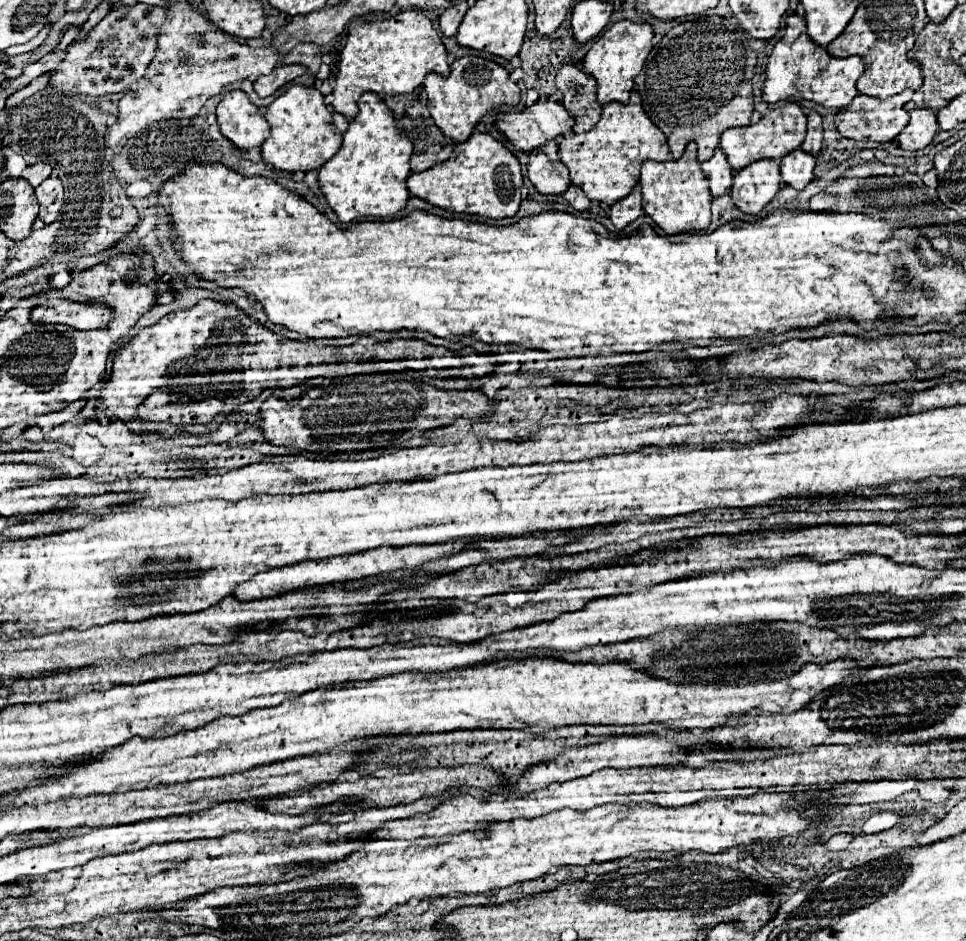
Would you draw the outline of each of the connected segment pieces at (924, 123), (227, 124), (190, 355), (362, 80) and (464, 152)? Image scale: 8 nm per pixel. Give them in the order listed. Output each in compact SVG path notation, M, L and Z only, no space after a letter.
M916 109L910 111L910 121L896 137L896 143L900 149L918 151L928 147L936 133L938 133L936 113L932 109Z
M228 91L218 103L216 115L222 135L242 151L260 147L270 133L268 121L244 91Z
M200 301L188 311L176 311L162 317L156 325L144 327L134 335L124 347L118 349L112 365L112 373L100 390L100 403L96 403L96 419L122 419L130 421L130 413L137 412L139 405L150 393L150 377L182 377L182 375L212 375L212 373L228 373L242 369L244 355L244 339L248 337L248 327L252 319L240 311L234 303L220 301Z
M402 11L390 19L356 21L348 33L348 41L340 55L340 71L334 85L332 107L348 119L358 115L358 99L362 93L372 91L378 95L402 95L412 93L424 83L428 73L446 77L450 67L446 63L446 49L440 35L432 27L432 21L422 11Z
M474 131L468 141L456 145L454 157L434 169L412 173L408 177L410 195L424 199L426 203L454 213L470 213L488 219L514 217L520 207L522 173L518 159L488 133Z

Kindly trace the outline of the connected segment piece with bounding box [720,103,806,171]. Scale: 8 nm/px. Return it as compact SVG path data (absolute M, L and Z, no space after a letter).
M784 103L782 107L774 109L770 115L762 117L758 123L738 129L726 129L720 137L720 149L726 153L728 163L734 171L748 167L760 159L782 159L784 155L800 149L806 135L806 115L796 103Z

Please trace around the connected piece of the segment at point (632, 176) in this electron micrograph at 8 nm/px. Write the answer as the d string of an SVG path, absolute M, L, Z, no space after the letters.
M608 103L602 107L602 119L594 129L582 135L562 137L560 161L568 167L570 179L578 185L588 199L614 205L624 199L640 179L640 165L648 159L666 161L670 151L664 133L648 119L642 105Z

